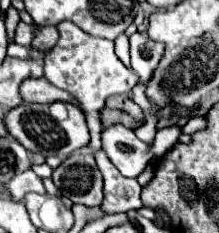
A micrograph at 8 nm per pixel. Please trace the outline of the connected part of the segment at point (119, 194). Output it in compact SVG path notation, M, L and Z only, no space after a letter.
M103 151L95 153L97 159L97 167L103 173L105 179L105 199L101 203L103 213L121 213L121 211L131 211L131 209L139 209L141 207L141 185L137 183L137 179L127 179L119 173L119 169L115 169L115 165L111 165L111 161L107 159L107 155Z

